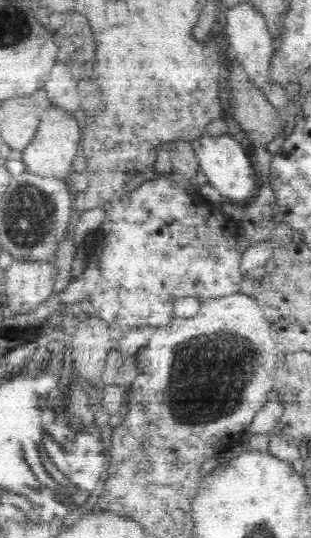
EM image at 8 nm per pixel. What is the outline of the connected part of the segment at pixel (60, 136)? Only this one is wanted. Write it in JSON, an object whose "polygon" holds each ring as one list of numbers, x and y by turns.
{"polygon":[[48,106,46,113,40,115,40,117,40,123,34,139,21,152,21,160,24,163,25,171,42,177,64,178,73,171,72,161,74,161,76,154,80,152,78,149,80,127,78,127,76,119,72,115,65,113,64,109]]}

